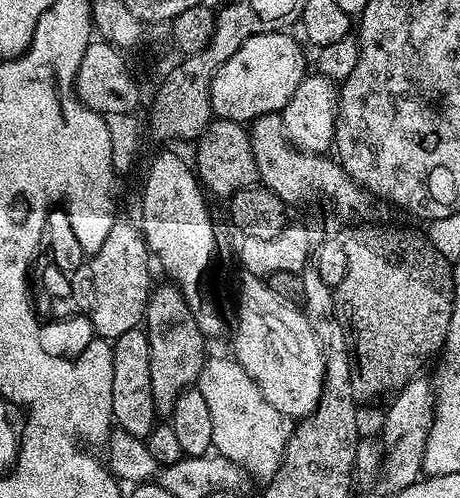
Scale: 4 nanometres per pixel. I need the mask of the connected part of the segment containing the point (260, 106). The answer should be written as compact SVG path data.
M285 31L252 35L233 56L214 73L211 81L211 109L219 119L230 119L242 125L261 115L281 112L291 101L295 89L305 78L307 68L301 47Z

